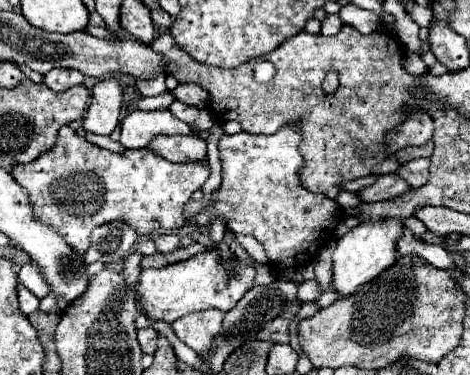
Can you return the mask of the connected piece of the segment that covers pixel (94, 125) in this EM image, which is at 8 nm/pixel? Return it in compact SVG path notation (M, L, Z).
M118 79L98 81L92 89L92 101L84 115L82 127L94 135L110 135L120 123L124 85Z

